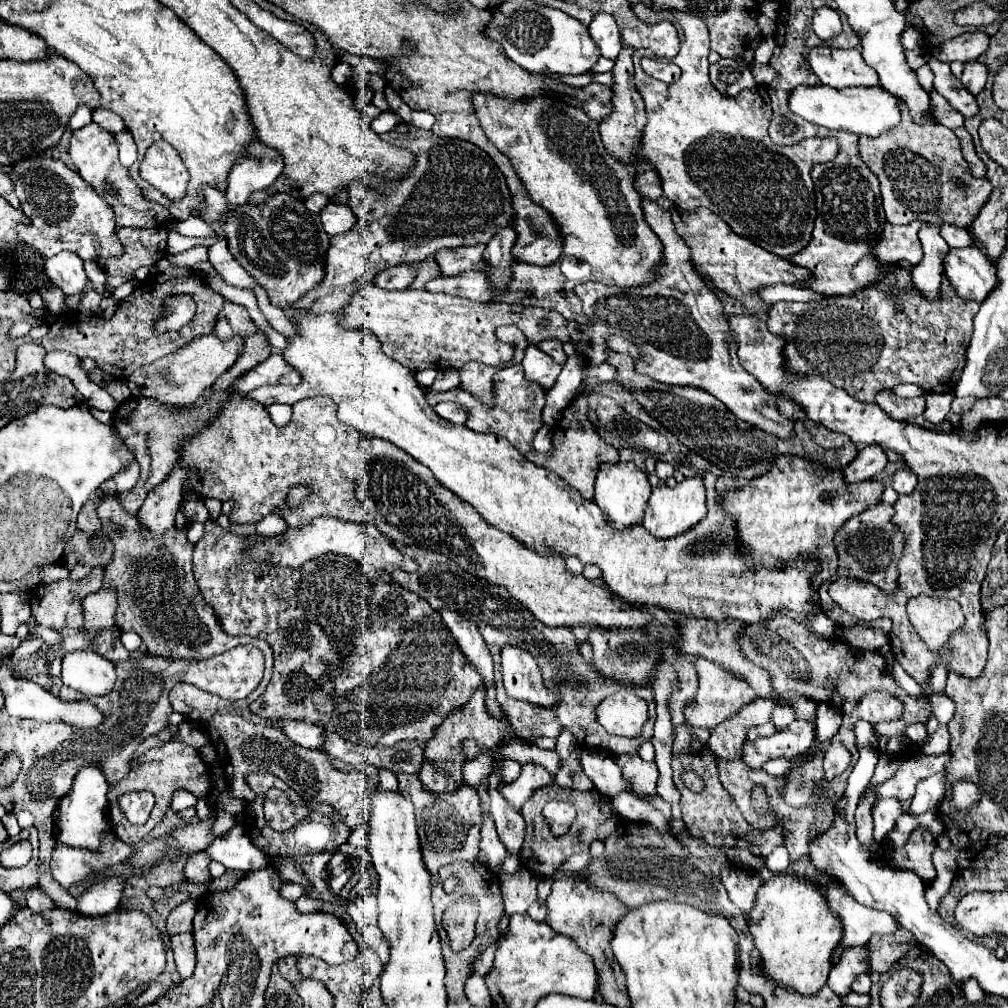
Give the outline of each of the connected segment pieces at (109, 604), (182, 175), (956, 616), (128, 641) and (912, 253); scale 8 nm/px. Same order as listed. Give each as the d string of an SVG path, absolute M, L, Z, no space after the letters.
M101 588L99 592L87 596L83 600L83 616L85 616L85 628L97 628L105 630L115 624L115 592Z
M155 142L147 148L139 170L141 180L149 182L171 202L179 202L185 196L189 172L175 148L167 142Z
M917 596L908 602L907 612L929 650L939 650L955 628L963 626L963 612L955 600Z
M123 632L121 642L123 642L123 646L125 646L129 652L139 650L139 648L141 648L141 644L143 644L143 640L139 638L139 634L135 634L135 632Z
M911 222L907 226L885 224L883 238L875 246L875 256L887 264L919 264L919 260L923 258L921 242L917 236L919 228L923 228L923 222Z

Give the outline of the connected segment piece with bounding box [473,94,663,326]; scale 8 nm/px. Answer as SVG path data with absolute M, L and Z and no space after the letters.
M475 94L473 106L477 118L487 134L487 138L509 156L515 172L523 180L529 196L549 210L559 224L563 224L565 240L559 260L548 266L537 266L521 262L513 264L513 280L503 302L507 304L523 304L545 310L557 310L567 320L575 320L581 326L587 326L589 320L581 310L581 300L575 296L575 286L588 281L601 284L615 284L621 288L643 286L655 282L657 266L663 262L663 244L659 236L649 228L643 220L643 208L637 192L633 190L633 174L631 166L623 166L615 158L611 158L601 142L599 124L585 116L583 110L565 104L555 96L537 96L527 102L509 102L491 94Z

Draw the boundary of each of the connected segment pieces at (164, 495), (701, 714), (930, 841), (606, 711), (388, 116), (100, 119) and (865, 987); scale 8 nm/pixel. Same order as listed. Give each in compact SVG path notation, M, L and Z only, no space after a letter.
M173 468L173 472L147 494L137 518L153 534L163 534L171 528L171 524L175 524L177 506L183 500L191 472L191 468Z
M697 658L695 668L697 668L697 678L699 678L699 692L697 692L697 700L685 708L685 722L689 726L699 726L699 728L711 730L717 724L721 724L723 720L735 716L739 712L739 708L743 708L755 700L755 692L749 686L743 686L741 680L737 680L735 676L725 672L721 666L709 662L705 658Z
M915 828L909 836L909 842L897 850L897 854L891 854L889 866L895 866L899 870L911 870L915 872L925 884L931 884L935 880L935 866L931 862L931 852L935 850L937 842L933 834L927 828Z
M631 690L613 692L597 708L599 724L609 734L617 736L627 736L627 738L641 736L641 728L647 718L649 718L647 700L639 698Z
M381 112L373 122L371 122L371 126L373 126L373 130L377 132L377 134L383 134L383 132L389 132L389 130L393 130L393 126L399 122L399 116L397 114L393 114L393 112Z
M99 108L99 110L95 110L95 112L93 112L93 122L95 122L95 124L99 124L101 128L109 130L111 134L117 134L117 132L125 130L123 120L121 120L115 112L105 110L105 108Z
M859 974L853 984L851 984L851 990L857 992L857 994L869 994L869 988L871 988L871 978L869 974Z

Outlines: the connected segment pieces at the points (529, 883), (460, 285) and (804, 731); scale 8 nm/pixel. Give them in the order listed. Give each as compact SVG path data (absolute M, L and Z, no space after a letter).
M519 866L519 872L511 876L501 876L501 892L505 902L505 914L523 914L537 900L539 876Z
M483 270L479 272L463 272L459 276L439 276L431 282L425 284L425 290L431 292L445 292L445 294L453 294L453 296L461 296L473 302L489 302L493 298L493 292L489 288L489 280L485 276Z
M793 722L783 732L775 732L769 738L745 742L743 762L749 768L761 768L773 758L795 758L809 750L813 742L813 726L809 722Z

